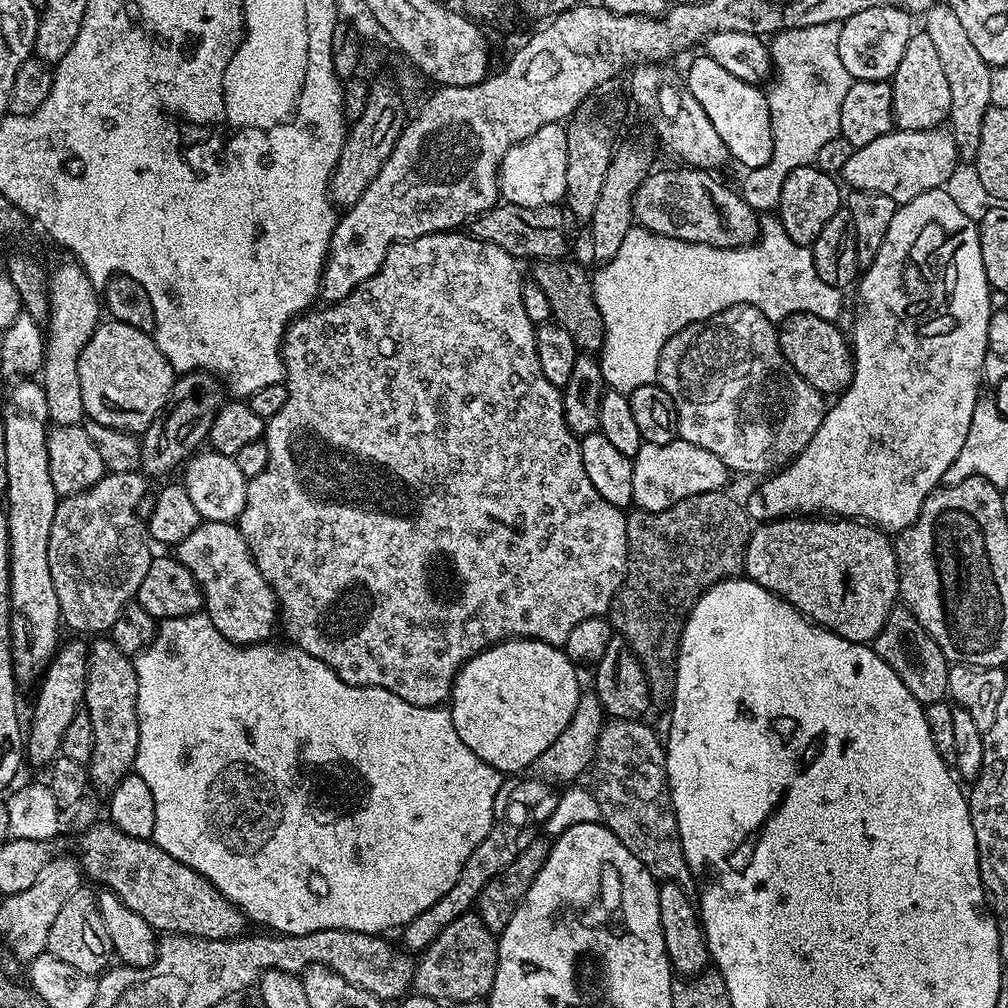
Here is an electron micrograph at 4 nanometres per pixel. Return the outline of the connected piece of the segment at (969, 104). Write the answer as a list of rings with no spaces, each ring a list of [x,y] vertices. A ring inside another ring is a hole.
[[[946,2],[933,3],[932,7],[923,14],[922,21],[924,21],[922,31],[930,34],[934,46],[938,50],[938,58],[942,61],[942,71],[946,73],[946,82],[950,86],[950,114],[946,121],[947,131],[951,132],[954,138],[959,159],[961,161],[968,160],[968,162],[975,161],[978,154],[978,137],[982,134],[982,118],[986,118],[986,110],[993,107],[990,94],[992,68],[984,61],[982,54],[978,54],[978,49],[974,46],[974,42],[970,42],[962,22],[958,22],[954,10]]]

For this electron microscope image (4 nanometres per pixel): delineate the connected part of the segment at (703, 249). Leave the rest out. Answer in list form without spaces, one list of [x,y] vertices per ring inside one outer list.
[[[633,226],[626,238],[622,238],[618,252],[597,267],[600,269],[594,272],[592,282],[594,298],[604,323],[604,347],[598,356],[603,383],[611,391],[625,394],[638,390],[638,386],[657,383],[656,371],[666,342],[670,342],[670,338],[688,324],[710,318],[735,304],[754,306],[773,322],[783,322],[787,316],[799,312],[839,321],[845,293],[834,286],[826,286],[826,282],[818,278],[811,247],[794,243],[782,230],[777,231],[777,236],[772,232],[763,236],[764,233],[751,246],[715,248],[709,244],[666,238],[662,234]]]

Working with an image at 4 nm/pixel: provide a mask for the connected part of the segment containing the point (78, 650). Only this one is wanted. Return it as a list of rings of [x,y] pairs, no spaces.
[[[65,639],[57,647],[56,655],[49,660],[48,667],[44,669],[44,675],[35,689],[36,705],[32,708],[32,725],[29,728],[27,725],[26,728],[26,760],[36,768],[42,767],[43,764],[52,764],[60,751],[62,734],[66,734],[74,714],[84,708],[89,645],[83,644],[83,639],[72,639],[76,640]]]

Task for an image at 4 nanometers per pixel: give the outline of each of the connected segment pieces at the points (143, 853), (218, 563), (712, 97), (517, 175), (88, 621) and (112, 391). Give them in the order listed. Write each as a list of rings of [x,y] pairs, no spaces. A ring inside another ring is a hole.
[[[111,822],[93,823],[83,829],[84,837],[80,840],[78,859],[85,877],[97,880],[101,889],[118,894],[134,914],[142,914],[151,928],[160,934],[178,936],[197,936],[207,940],[233,940],[236,936],[245,935],[246,917],[237,904],[231,904],[202,874],[195,872],[190,866],[178,862],[178,858],[170,858],[166,850],[162,850],[151,840],[130,838],[122,834]]]
[[[206,520],[201,522],[196,529],[191,531],[182,542],[175,545],[174,555],[190,574],[198,582],[201,592],[204,594],[203,607],[210,622],[226,637],[235,644],[262,644],[273,639],[272,631],[278,628],[278,605],[274,590],[262,578],[262,570],[254,562],[250,554],[250,546],[246,546],[246,538],[242,538],[239,527],[232,522],[214,522]]]
[[[700,54],[692,60],[686,73],[690,93],[694,94],[699,105],[706,110],[711,125],[725,143],[729,157],[741,164],[744,170],[762,167],[770,162],[774,148],[772,123],[768,97],[763,87],[734,77],[723,66],[718,66],[714,58]]]
[[[559,123],[542,126],[534,134],[516,144],[500,163],[498,177],[500,196],[518,206],[560,204],[566,190],[566,131]]]
[[[108,472],[87,490],[57,501],[47,557],[54,590],[57,591],[61,621],[66,628],[76,631],[73,633],[98,636],[111,631],[122,606],[135,599],[142,580],[146,578],[154,551],[147,523],[141,517],[138,519],[136,508],[145,496],[148,484],[149,477],[141,472]]]
[[[111,318],[100,322],[94,329],[89,341],[86,342],[85,348],[78,358],[78,377],[81,383],[82,406],[84,407],[84,415],[91,423],[101,424],[102,426],[110,426],[114,430],[122,430],[123,432],[131,432],[133,434],[142,434],[154,422],[154,418],[163,410],[165,402],[168,401],[168,395],[174,383],[174,373],[170,362],[162,354],[162,350],[158,350],[155,339],[149,333],[142,330],[134,330],[134,326],[126,326],[126,322],[118,322]]]

